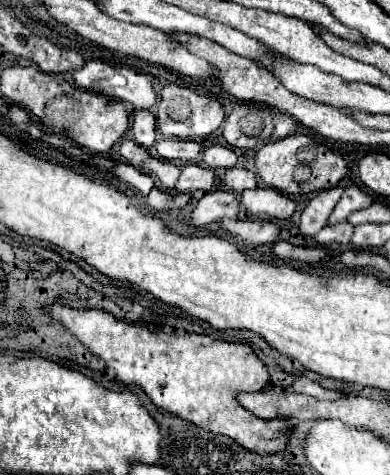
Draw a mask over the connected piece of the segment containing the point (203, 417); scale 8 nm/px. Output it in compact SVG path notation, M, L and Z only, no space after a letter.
M50 306L48 312L56 320L60 320L92 354L102 358L108 364L108 368L116 372L116 380L124 384L138 384L158 408L164 408L166 412L182 420L188 420L208 432L228 436L240 446L244 446L246 450L262 454L262 456L280 454L286 450L288 440L290 440L288 434L292 432L288 418L280 416L274 420L260 420L258 416L248 412L236 398L238 392L260 392L270 382L268 368L248 344L214 340L210 336L194 334L194 332L168 334L162 330L150 330L144 324L130 324L130 322L118 320L110 312L104 312L104 310L74 310L66 306Z

